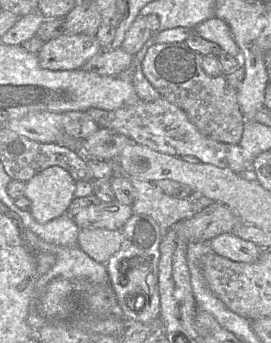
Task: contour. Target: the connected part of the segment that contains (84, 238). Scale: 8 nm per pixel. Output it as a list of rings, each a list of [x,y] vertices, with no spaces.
[[[79,229],[78,247],[98,263],[105,264],[121,247],[120,230]]]

